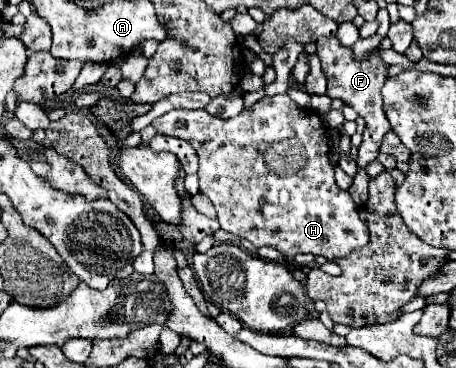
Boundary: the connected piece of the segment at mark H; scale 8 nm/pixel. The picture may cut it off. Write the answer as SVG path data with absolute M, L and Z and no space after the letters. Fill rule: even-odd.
M287 94L259 100L251 110L223 120L207 114L207 110L171 110L151 122L157 134L181 138L189 142L199 156L199 186L215 210L223 230L247 238L253 246L271 246L293 258L299 252L311 252L339 262L353 250L369 244L367 226L361 222L357 204L349 192L339 190L329 164L327 128L313 110L301 110Z

